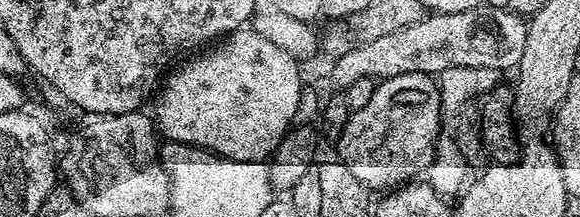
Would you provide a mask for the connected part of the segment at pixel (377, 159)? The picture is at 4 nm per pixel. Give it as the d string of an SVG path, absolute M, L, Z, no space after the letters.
M393 74L376 85L365 108L350 111L337 137L338 161L372 192L387 192L412 180L435 158L441 101L438 81L429 74Z

